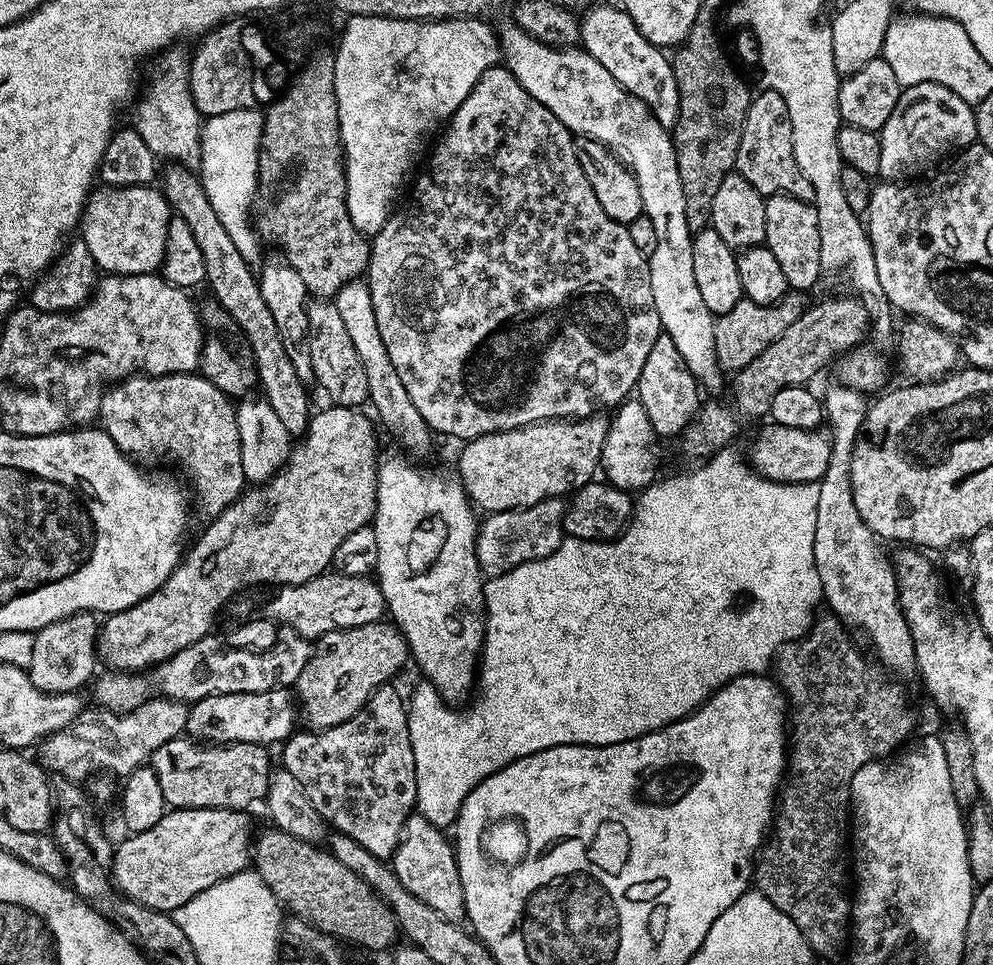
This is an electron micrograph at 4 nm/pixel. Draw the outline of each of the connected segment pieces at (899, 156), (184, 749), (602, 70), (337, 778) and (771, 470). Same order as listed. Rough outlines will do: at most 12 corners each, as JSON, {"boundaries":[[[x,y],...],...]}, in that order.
{"boundaries":[[[938,82],[901,91],[879,179],[908,182],[977,143],[976,110]],[[166,742],[169,809],[248,810],[274,771],[262,744]],[[498,28],[503,63],[634,174],[650,290],[692,377],[722,387],[676,145],[583,47]],[[405,697],[293,731],[283,771],[387,861],[416,807]],[[768,422],[755,471],[781,484],[826,474],[832,433]]]}

